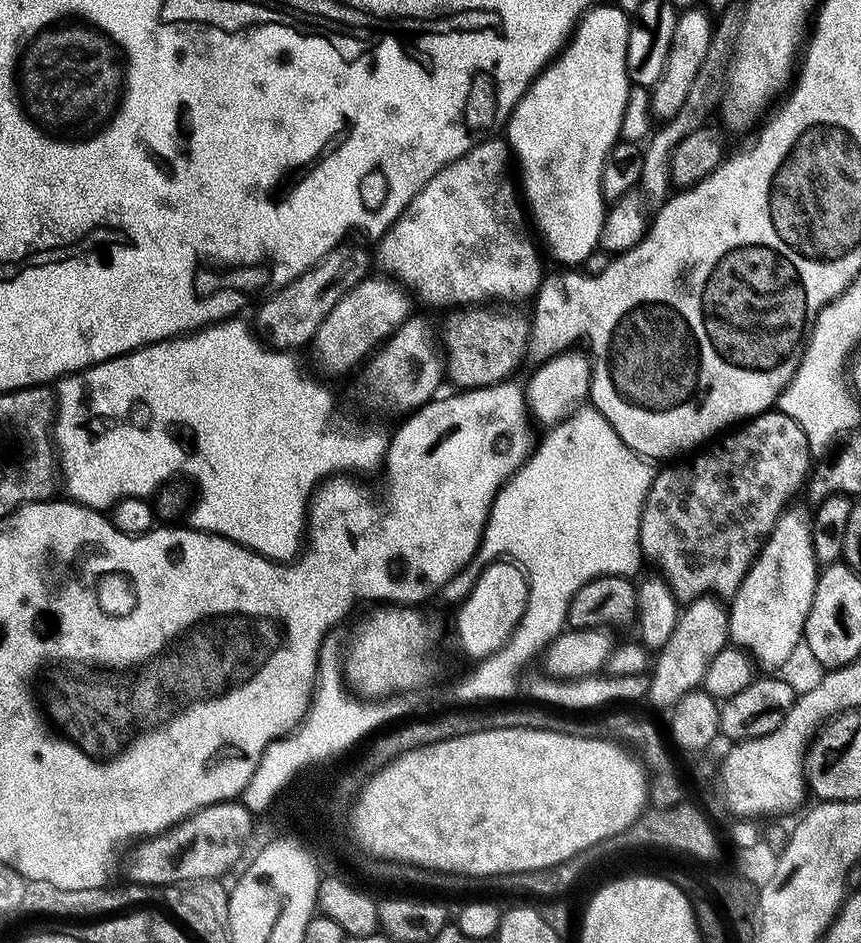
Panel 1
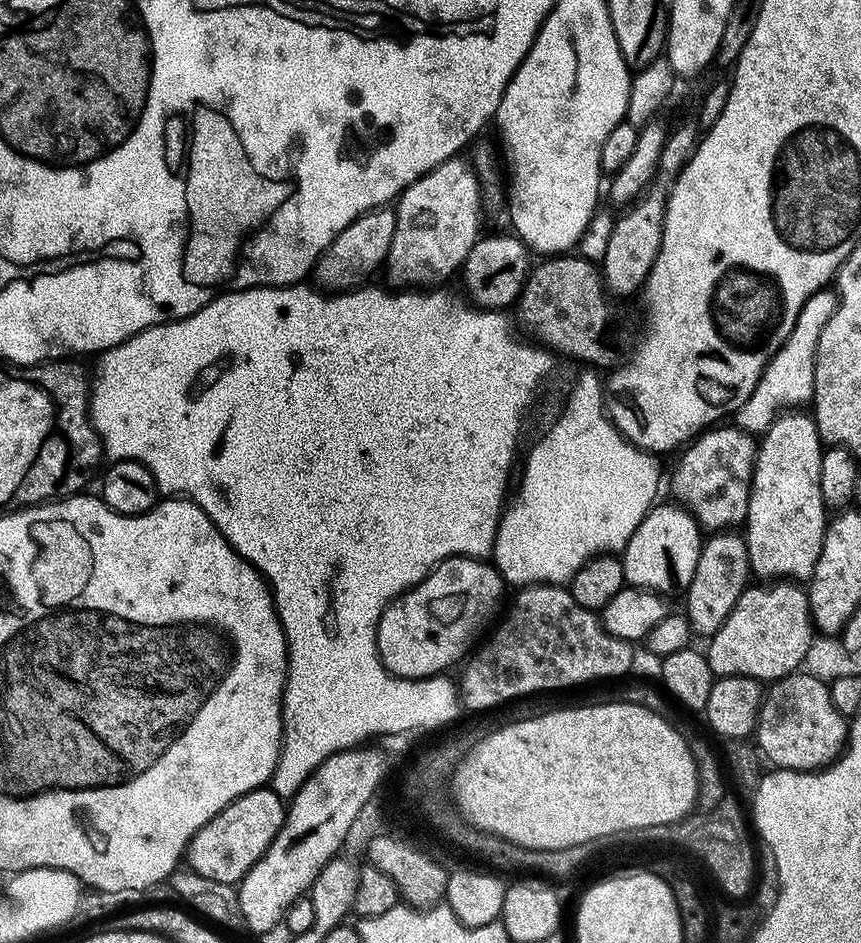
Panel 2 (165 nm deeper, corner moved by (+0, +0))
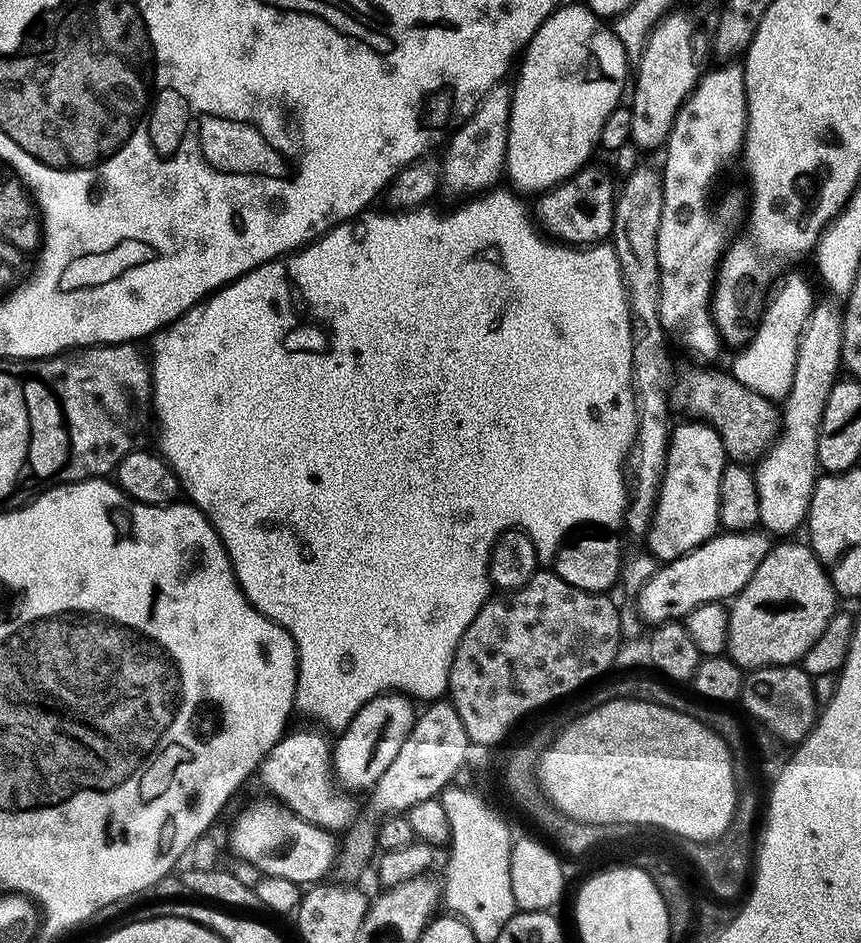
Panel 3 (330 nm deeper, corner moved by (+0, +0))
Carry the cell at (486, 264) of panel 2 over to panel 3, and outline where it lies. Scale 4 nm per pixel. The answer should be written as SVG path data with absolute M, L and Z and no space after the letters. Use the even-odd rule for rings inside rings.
M592 167L578 169L569 180L543 193L537 199L540 201L536 208L534 204L534 212L543 231L569 246L602 244L612 235L618 192L614 184L612 188L612 176L606 169Z

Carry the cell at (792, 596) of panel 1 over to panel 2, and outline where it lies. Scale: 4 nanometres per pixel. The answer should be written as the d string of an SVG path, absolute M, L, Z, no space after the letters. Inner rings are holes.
M785 411L777 416L774 423L768 427L768 431L763 433L756 450L756 469L752 472L746 541L751 571L765 581L776 582L781 578L787 578L792 582L804 582L812 575L818 562L818 554L822 554L826 527L826 509L820 485L821 466L822 441L816 429L816 422L807 411Z

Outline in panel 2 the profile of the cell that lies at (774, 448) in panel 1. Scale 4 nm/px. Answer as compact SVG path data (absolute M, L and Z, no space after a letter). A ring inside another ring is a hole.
M724 426L701 431L679 453L680 461L672 472L671 499L687 508L701 529L712 534L735 529L735 524L743 525L747 521L758 447L753 433L739 426L720 427Z

